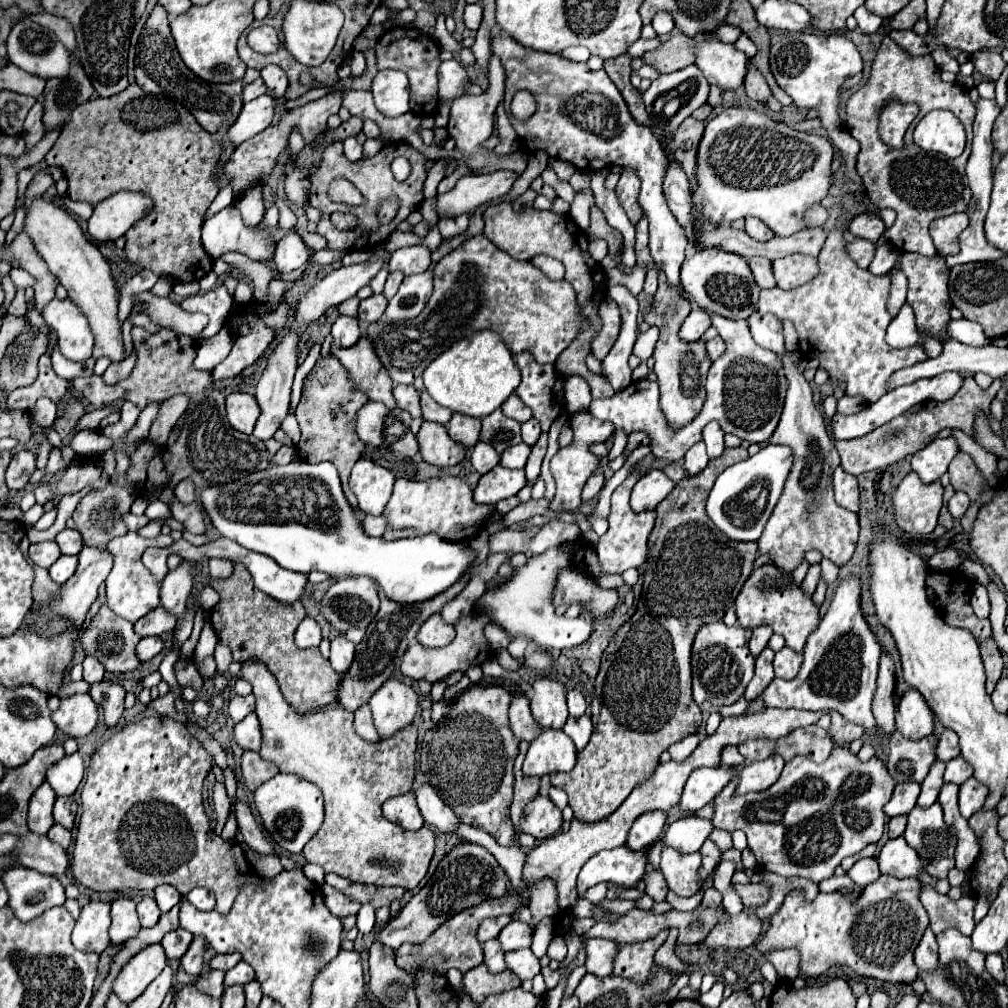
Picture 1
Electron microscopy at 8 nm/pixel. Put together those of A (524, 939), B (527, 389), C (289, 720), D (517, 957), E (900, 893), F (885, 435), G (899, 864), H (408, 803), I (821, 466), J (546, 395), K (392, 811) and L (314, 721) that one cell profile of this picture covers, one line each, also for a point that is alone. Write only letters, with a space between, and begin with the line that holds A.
A
B J
C L
D
E
F
G
H K
I

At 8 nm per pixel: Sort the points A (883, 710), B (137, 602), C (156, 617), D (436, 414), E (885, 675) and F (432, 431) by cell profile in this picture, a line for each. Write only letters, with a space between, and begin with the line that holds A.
A E
B
C
D
F

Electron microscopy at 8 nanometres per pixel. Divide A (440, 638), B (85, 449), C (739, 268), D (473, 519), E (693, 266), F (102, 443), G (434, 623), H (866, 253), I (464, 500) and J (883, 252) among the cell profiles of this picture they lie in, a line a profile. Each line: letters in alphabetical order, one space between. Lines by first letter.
A G
B F
C E
D I
H
J

